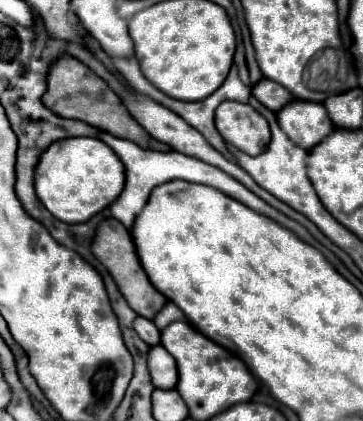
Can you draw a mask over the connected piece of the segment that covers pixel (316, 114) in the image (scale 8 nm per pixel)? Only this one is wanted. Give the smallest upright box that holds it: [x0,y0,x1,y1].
[277,100,333,150]

